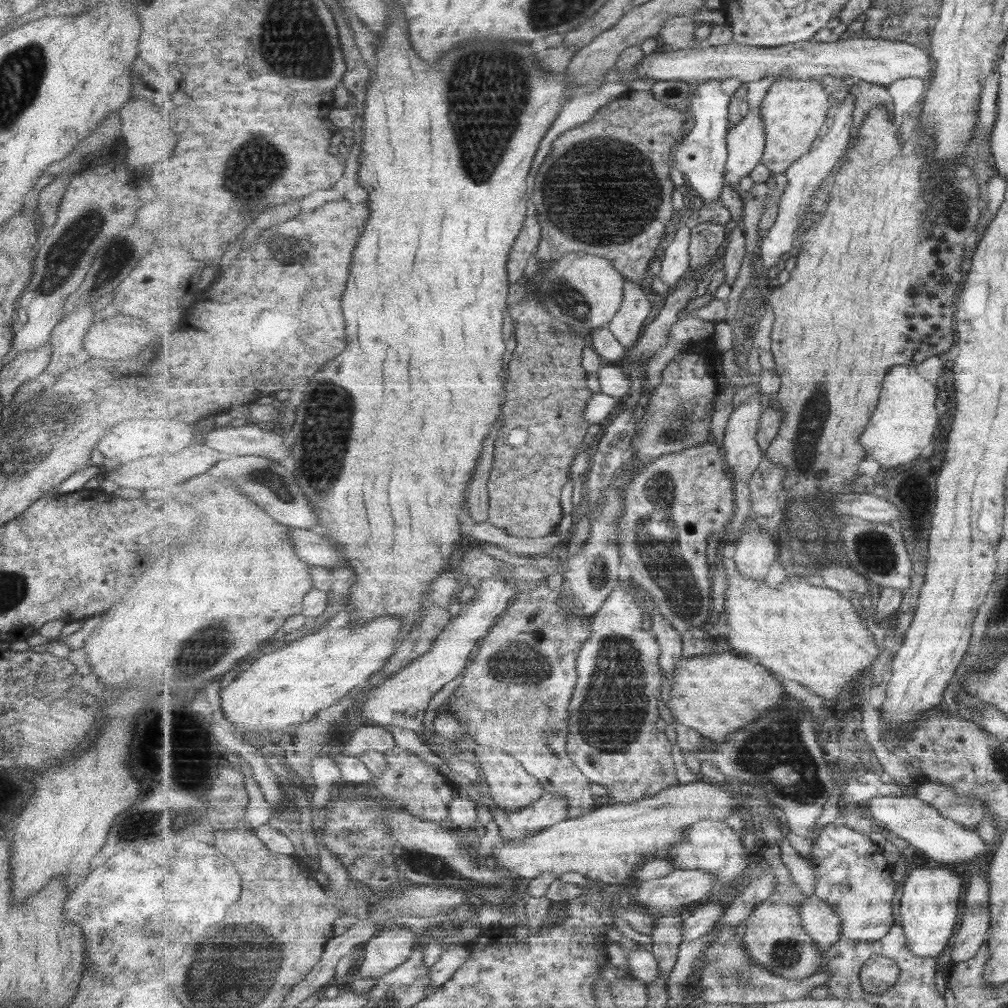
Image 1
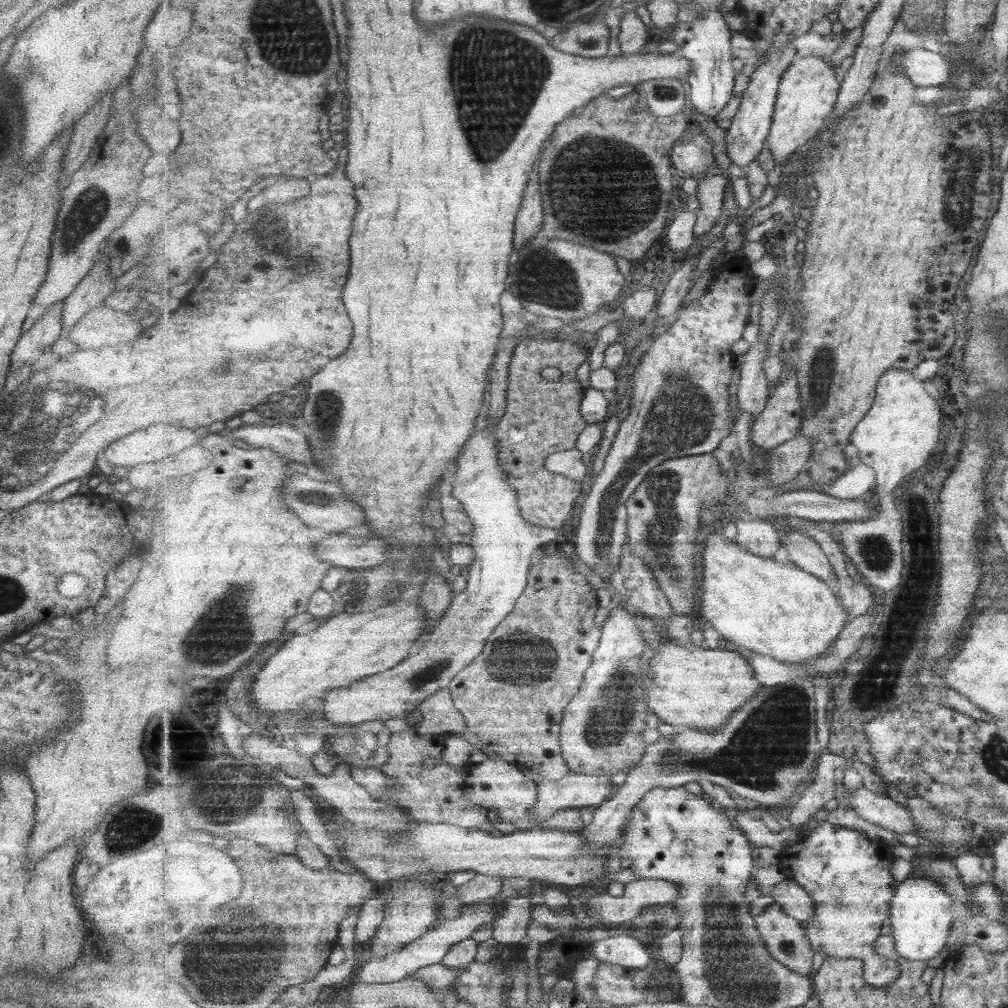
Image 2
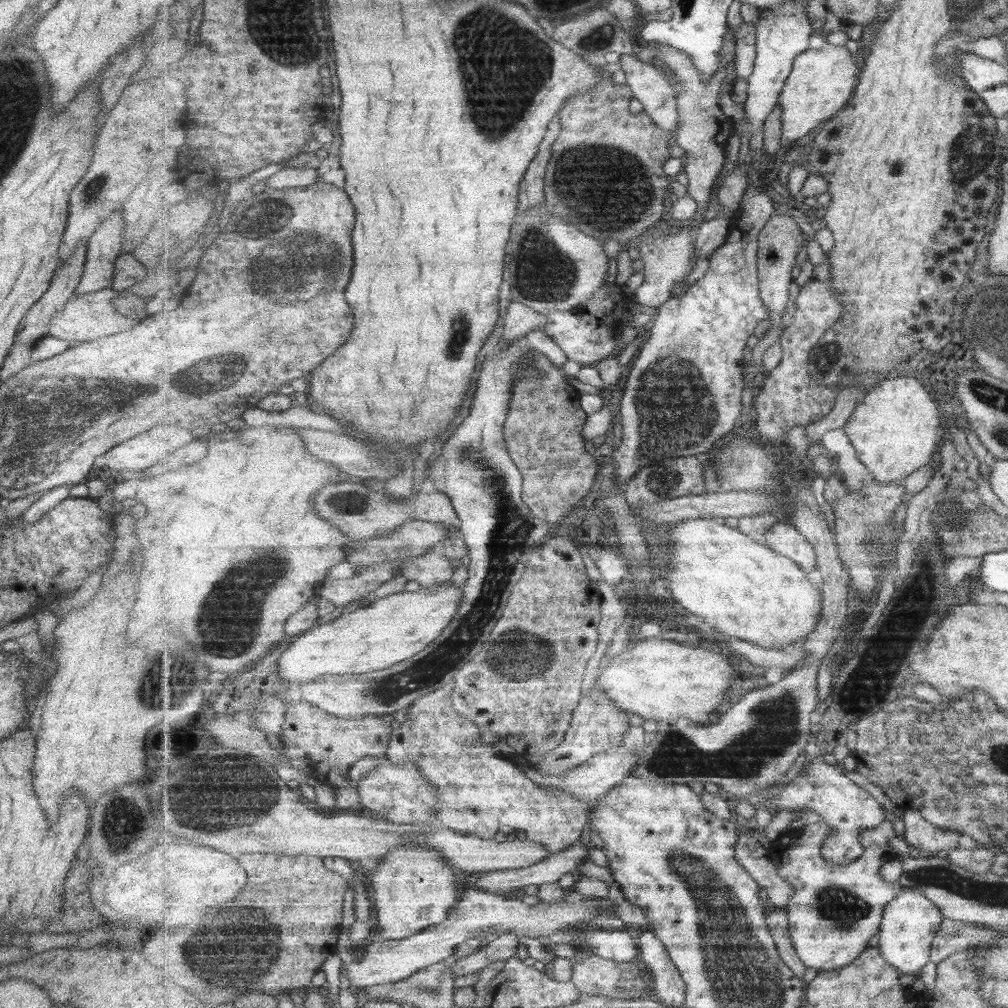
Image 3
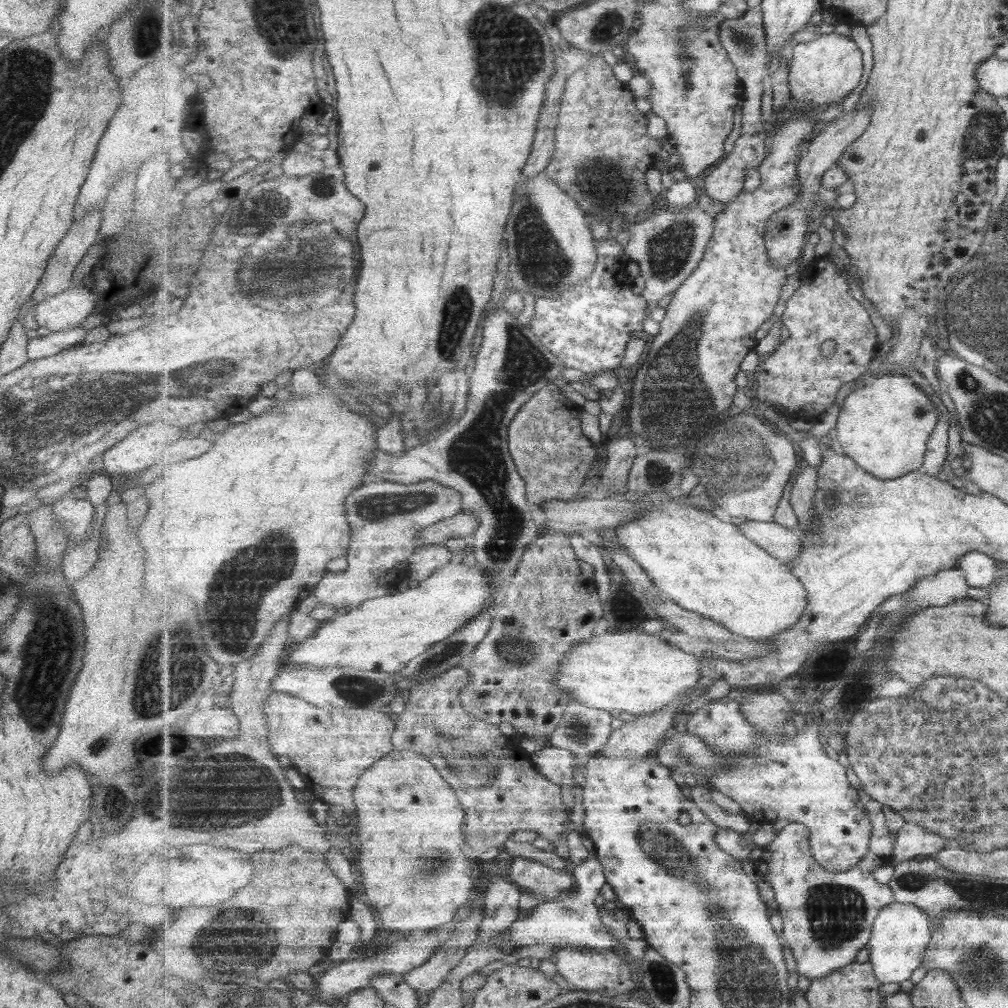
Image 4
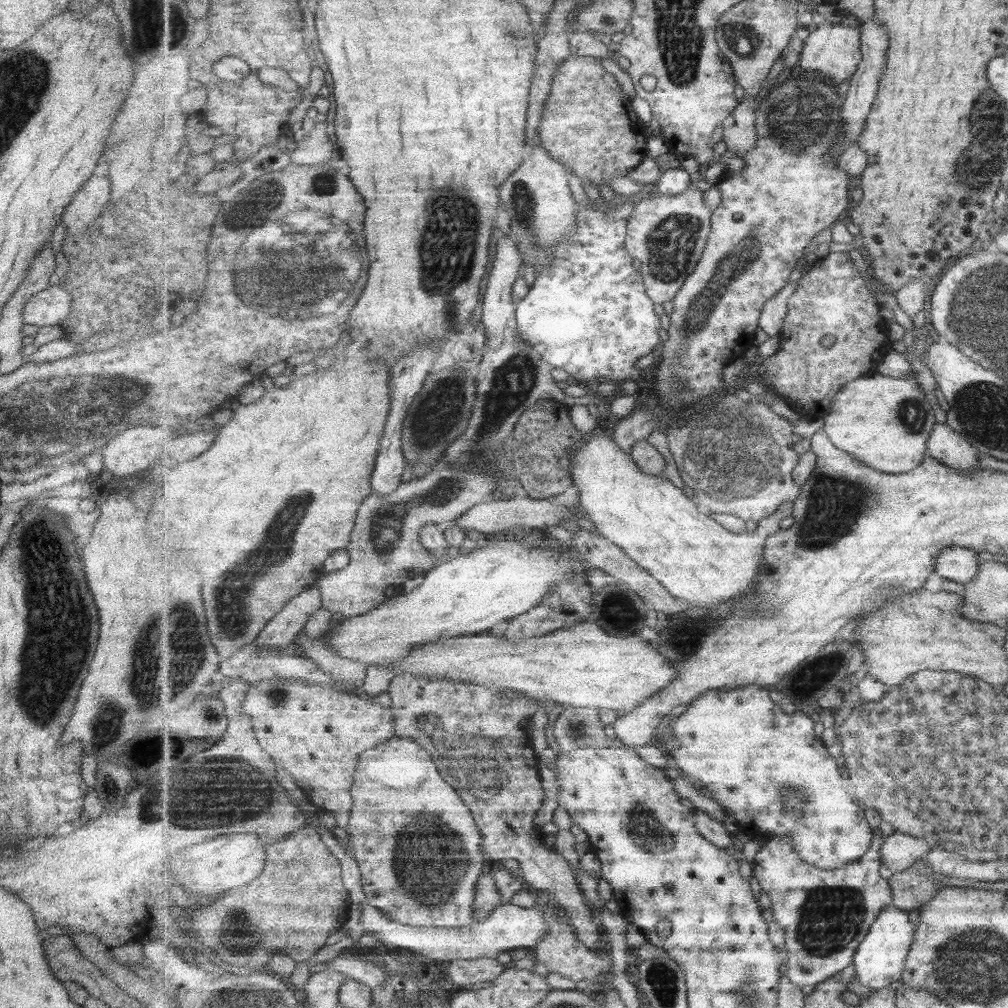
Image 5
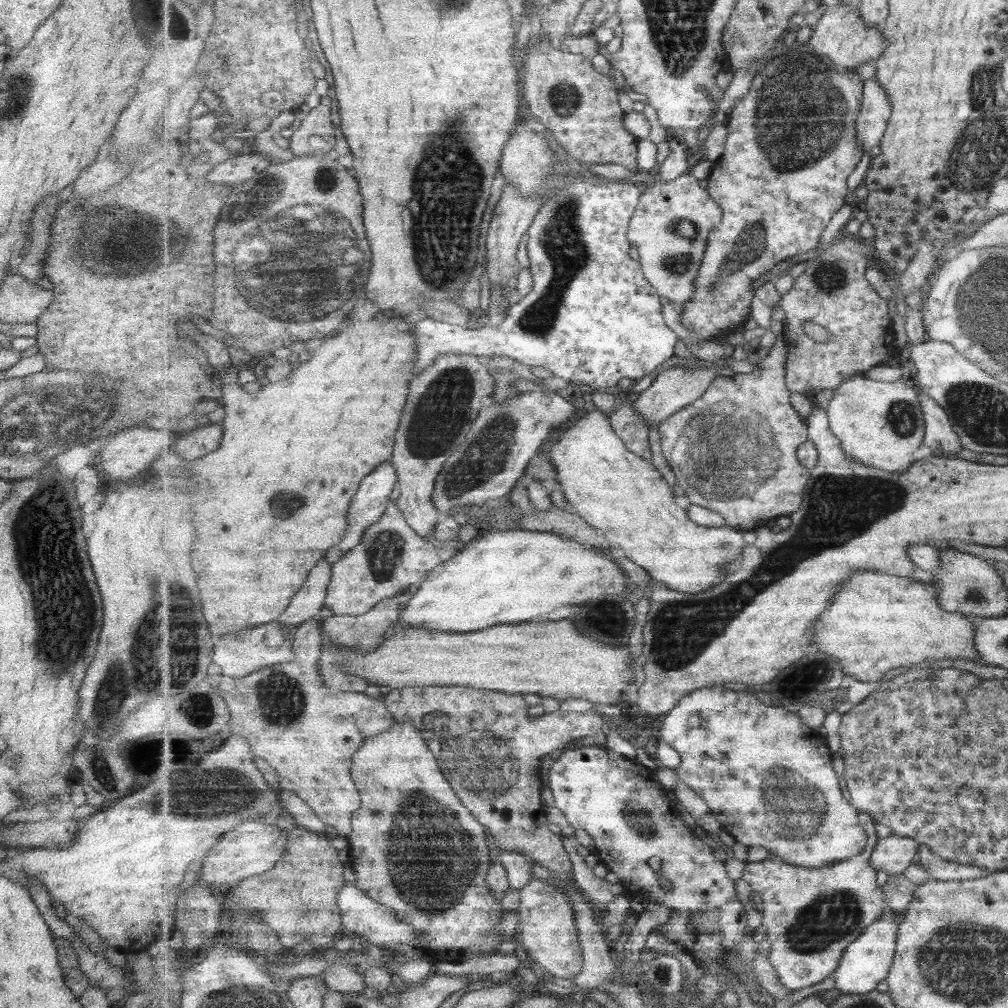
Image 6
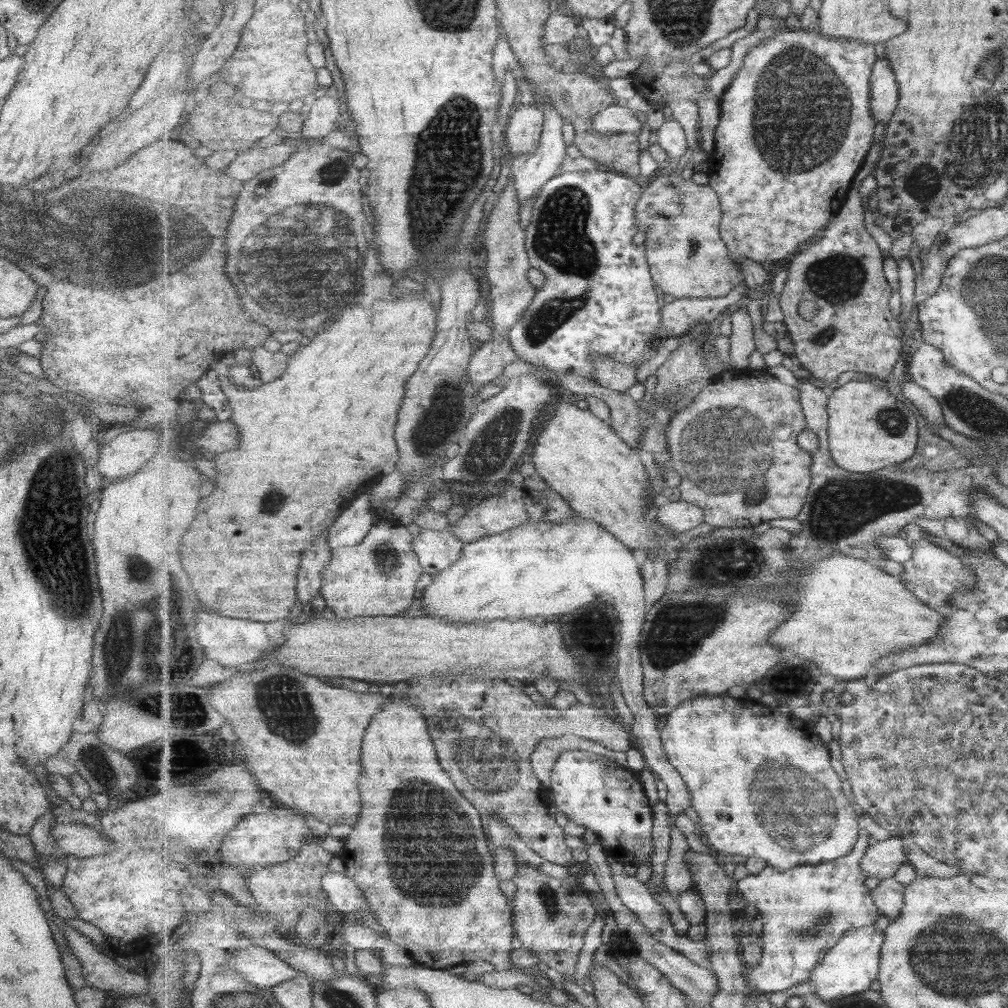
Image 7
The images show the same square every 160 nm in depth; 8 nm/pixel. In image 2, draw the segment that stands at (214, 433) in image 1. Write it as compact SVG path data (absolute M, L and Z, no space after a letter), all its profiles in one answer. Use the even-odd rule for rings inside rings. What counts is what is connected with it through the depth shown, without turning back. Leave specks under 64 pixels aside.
M242 424L229 430L225 435L231 442L241 440L249 446L270 448L296 462L313 464L313 460L316 460L309 450L309 441L299 432L298 424L276 424L275 426Z

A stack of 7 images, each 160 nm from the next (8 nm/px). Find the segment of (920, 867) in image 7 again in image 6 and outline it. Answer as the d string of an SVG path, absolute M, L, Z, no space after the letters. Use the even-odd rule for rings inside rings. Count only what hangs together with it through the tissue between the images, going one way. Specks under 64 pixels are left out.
M920 843L916 862L924 866L924 869L931 873L932 878L937 880L969 880L989 874L987 870L981 870L981 868L973 868L973 866L943 860L943 857L933 852L930 846L922 843Z

